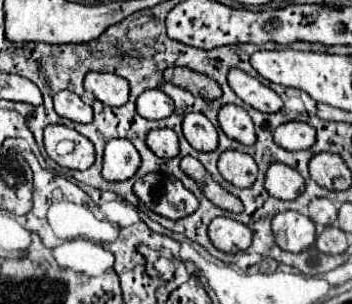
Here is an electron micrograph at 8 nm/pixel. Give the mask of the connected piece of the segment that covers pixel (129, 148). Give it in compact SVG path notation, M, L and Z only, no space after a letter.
M109 140L103 156L103 178L121 182L133 178L141 164L141 156L129 140Z

